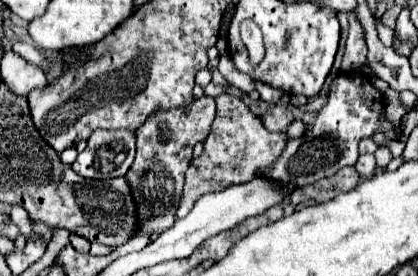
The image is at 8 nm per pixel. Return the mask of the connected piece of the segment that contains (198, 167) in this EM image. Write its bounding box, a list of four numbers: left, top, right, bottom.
[178,95,288,217]

